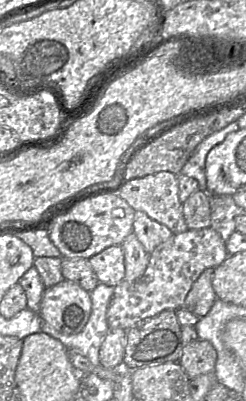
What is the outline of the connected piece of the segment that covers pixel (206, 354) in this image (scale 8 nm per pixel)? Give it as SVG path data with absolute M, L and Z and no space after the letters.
M197 339L184 345L179 363L190 379L214 372L217 352L206 340Z

